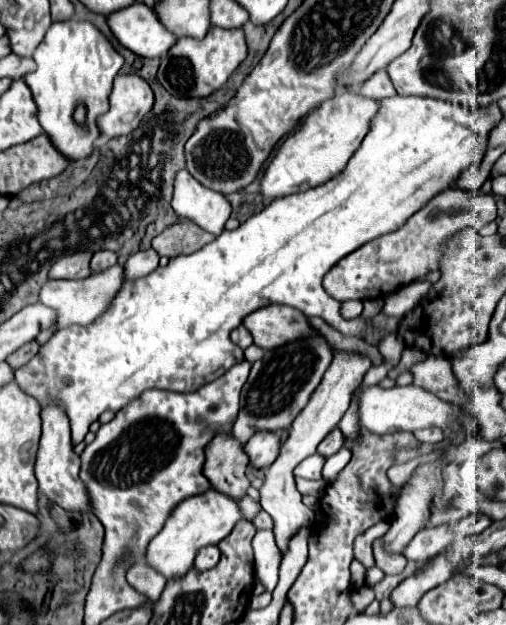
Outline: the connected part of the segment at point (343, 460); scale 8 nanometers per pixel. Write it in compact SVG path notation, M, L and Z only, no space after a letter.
M343 446L335 456L327 458L327 462L323 466L323 480L333 482L337 478L337 474L347 466L349 460L351 460L351 452L349 452L349 448Z

